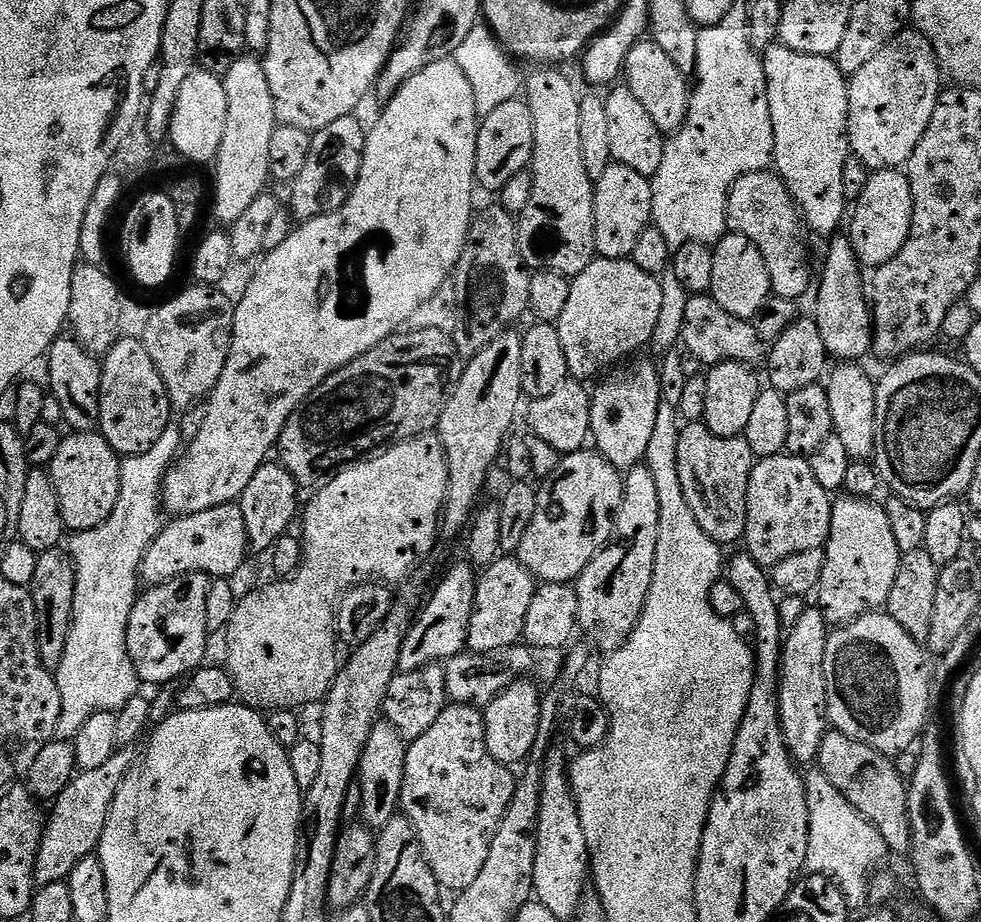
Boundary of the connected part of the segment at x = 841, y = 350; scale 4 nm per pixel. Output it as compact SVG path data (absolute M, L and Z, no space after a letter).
M847 235L831 237L832 245L824 256L824 269L820 272L820 289L816 292L816 313L814 319L818 334L822 336L825 353L837 356L840 362L856 362L870 352L874 325L870 311L870 300L866 288L860 285L862 265L852 248Z

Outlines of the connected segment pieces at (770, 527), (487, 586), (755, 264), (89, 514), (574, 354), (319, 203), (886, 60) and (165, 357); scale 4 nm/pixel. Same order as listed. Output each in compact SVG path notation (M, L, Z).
M781 454L757 459L752 466L744 499L746 526L743 543L748 544L747 555L754 557L761 568L770 570L790 554L802 554L806 550L820 548L828 538L833 503L833 497L828 491L818 486L818 478L814 478L812 465L805 457Z
M497 558L485 567L476 581L476 597L468 623L468 648L483 654L513 647L521 639L523 623L537 587L537 581L520 565L519 559Z
M726 234L711 249L712 269L710 270L710 295L712 299L726 310L726 314L738 316L741 320L751 321L757 317L762 309L769 303L768 296L772 292L772 279L768 277L768 267L762 258L762 254L756 249L755 244L751 244L742 236Z
M99 431L69 433L48 465L48 473L59 499L65 529L71 533L88 531L110 516L119 492L120 456Z
M593 259L586 270L578 273L568 286L568 297L561 314L554 321L562 350L568 363L568 371L573 377L592 376L599 368L607 369L615 365L622 356L636 352L656 332L656 323L660 320L660 307L664 304L664 292L655 275L642 271L631 259L605 260Z
M355 115L338 118L338 122L330 122L321 132L311 137L308 145L308 157L302 170L291 181L292 212L300 222L312 220L315 216L324 216L327 212L335 212L346 203L355 184L362 158L364 157L365 125L356 121Z
M915 31L901 32L881 52L876 52L874 58L867 60L847 81L846 139L851 155L856 155L872 172L903 167L912 157L912 151L928 129L928 123L936 109L936 102L942 95L940 80L942 81L942 73L940 65L936 62L936 53L933 52L931 44Z
M191 286L185 292L177 294L173 300L168 300L152 317L147 317L142 328L142 343L150 354L150 358L162 382L168 391L168 402L173 409L187 410L199 405L200 400L212 395L220 375L224 369L224 363L230 359L230 345L232 343L232 314L233 301L227 300L215 287Z

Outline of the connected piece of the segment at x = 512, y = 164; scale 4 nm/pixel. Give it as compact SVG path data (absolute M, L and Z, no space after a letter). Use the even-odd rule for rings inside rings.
M507 100L501 106L483 115L477 127L475 158L475 183L480 184L492 194L499 193L519 172L529 167L531 158L531 143L533 140L533 122L525 101Z

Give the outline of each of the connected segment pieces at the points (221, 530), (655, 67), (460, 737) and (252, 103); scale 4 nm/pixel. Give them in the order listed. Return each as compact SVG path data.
M239 503L219 504L198 514L177 516L165 523L142 558L139 579L155 586L191 572L201 572L209 578L232 578L244 564L244 552L249 551Z
M648 38L637 42L624 60L622 76L625 81L628 79L627 91L642 102L646 114L650 114L654 126L658 126L662 134L675 133L686 115L690 84L684 81L684 75L666 52Z
M452 704L445 707L442 714L438 714L438 722L426 730L417 740L411 741L407 745L405 754L404 777L402 778L402 788L399 807L403 815L407 816L412 822L412 828L416 831L416 838L423 847L425 844L492 844L492 837L496 835L496 827L500 824L500 819L504 816L504 811L508 808L510 798L516 789L516 780L511 776L509 769L505 765L499 764L497 760L488 755L488 750L484 746L484 718L475 707L467 704Z
M244 59L233 60L227 72L222 76L226 90L226 130L222 136L222 146L218 146L218 154L212 164L214 184L210 186L210 208L212 204L212 214L216 221L224 224L222 226L231 226L267 189L266 184L269 184L271 177L269 170L270 138L278 124L275 118L275 98L270 92L263 63L259 59Z

